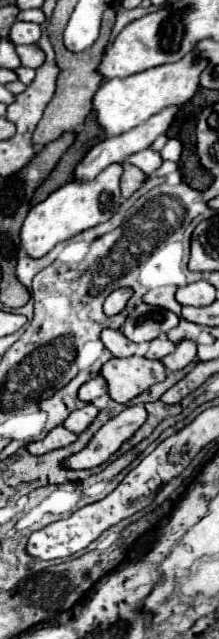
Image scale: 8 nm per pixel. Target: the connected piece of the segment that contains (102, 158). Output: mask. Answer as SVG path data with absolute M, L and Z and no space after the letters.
M178 105L166 107L158 115L152 115L146 123L142 123L142 125L138 125L138 127L122 133L122 135L108 137L108 139L96 143L86 153L86 157L78 163L78 167L74 171L74 177L76 179L84 179L84 181L92 181L108 165L120 163L128 155L138 153L142 149L148 149L158 135L166 133L166 129L170 127L170 123L174 121L174 117L176 117L178 111L180 111Z

